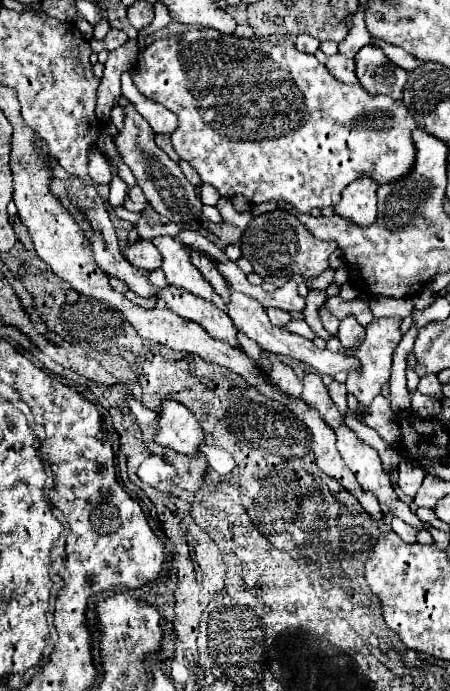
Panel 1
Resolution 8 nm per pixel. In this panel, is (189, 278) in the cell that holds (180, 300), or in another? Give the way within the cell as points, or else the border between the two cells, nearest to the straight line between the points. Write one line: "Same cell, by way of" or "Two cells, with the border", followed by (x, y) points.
Two cells, with the border (170, 285), (190, 291), (193, 295), (208, 299), (213, 305), (222, 308)

